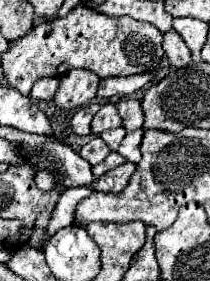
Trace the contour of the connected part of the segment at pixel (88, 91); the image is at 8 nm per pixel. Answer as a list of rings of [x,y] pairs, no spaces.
[[[73,69],[59,79],[53,103],[61,111],[71,111],[85,107],[95,99],[99,77],[85,69]]]

